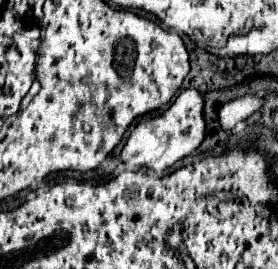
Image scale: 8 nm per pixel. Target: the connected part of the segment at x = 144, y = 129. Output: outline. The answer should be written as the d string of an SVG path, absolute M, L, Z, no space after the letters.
M194 88L182 90L166 112L162 112L160 116L154 116L154 118L142 118L134 126L134 130L130 132L130 136L122 148L122 154L120 154L122 162L130 170L148 168L154 172L166 172L178 160L192 154L204 140L204 132L206 132L202 106L204 106L204 100L198 90L194 90Z

